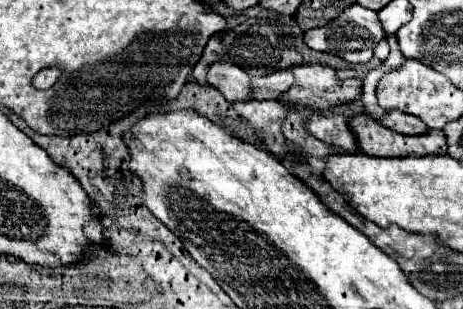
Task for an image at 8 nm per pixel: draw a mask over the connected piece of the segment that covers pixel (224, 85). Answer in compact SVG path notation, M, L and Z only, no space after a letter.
M217 60L215 64L211 64L207 82L209 82L209 86L217 88L229 102L251 100L247 72L243 72L239 66L231 64L227 60Z

